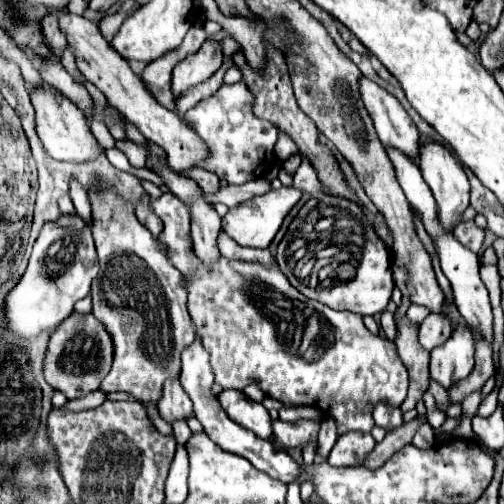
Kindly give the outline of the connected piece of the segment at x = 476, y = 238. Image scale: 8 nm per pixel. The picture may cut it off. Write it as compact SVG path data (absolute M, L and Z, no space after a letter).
M466 221L466 223L460 223L456 225L456 231L452 231L454 237L466 245L470 251L478 253L480 247L482 247L482 241L484 241L484 229L476 227L474 221Z

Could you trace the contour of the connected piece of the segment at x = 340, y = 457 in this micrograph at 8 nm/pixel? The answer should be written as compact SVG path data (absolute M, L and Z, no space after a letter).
M350 431L338 437L334 449L328 455L328 463L334 467L352 467L352 465L362 465L364 459L370 455L374 449L376 441L370 433L358 433Z

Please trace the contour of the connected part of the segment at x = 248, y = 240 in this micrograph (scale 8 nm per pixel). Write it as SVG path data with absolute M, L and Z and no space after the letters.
M280 187L280 189L272 189L266 195L254 197L246 203L242 203L236 209L230 209L226 213L226 217L222 219L224 231L230 233L230 237L240 243L240 245L248 245L248 247L268 247L274 239L274 235L278 233L284 217L290 213L290 209L302 199L302 191L296 187Z

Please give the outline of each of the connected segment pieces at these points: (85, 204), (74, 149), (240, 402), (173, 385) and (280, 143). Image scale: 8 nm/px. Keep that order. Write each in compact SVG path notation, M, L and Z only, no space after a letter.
M74 177L70 179L70 197L72 197L72 201L74 201L76 213L78 213L86 223L90 223L90 221L92 221L92 207L90 207L88 193L86 193L86 189L84 189Z
M28 85L28 87L30 87L32 105L36 109L38 137L46 147L48 155L60 161L74 161L74 163L96 159L100 155L100 145L94 139L90 127L86 125L84 113L68 97L64 97L60 91L52 89L50 85L40 85L40 87Z
M226 389L218 395L220 405L224 407L226 415L242 425L244 429L254 431L262 439L270 439L272 435L272 425L270 425L270 415L262 403L256 403L248 399L242 391L236 389Z
M170 379L168 383L164 383L158 411L168 423L174 419L186 419L192 413L192 401L188 399L188 393L180 387L178 379Z
M280 131L280 139L276 141L276 157L280 159L280 161L286 161L290 155L294 155L294 153L298 153L298 147L296 147L296 143L288 137L288 135L284 135L284 131Z

